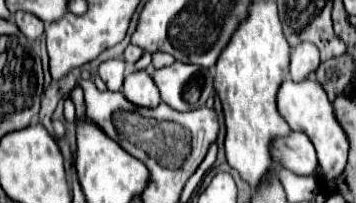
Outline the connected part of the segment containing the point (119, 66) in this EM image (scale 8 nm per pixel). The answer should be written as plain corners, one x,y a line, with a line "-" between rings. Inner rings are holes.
107,60
99,66
99,76
107,84
109,90
121,90
125,80
125,62
123,60

